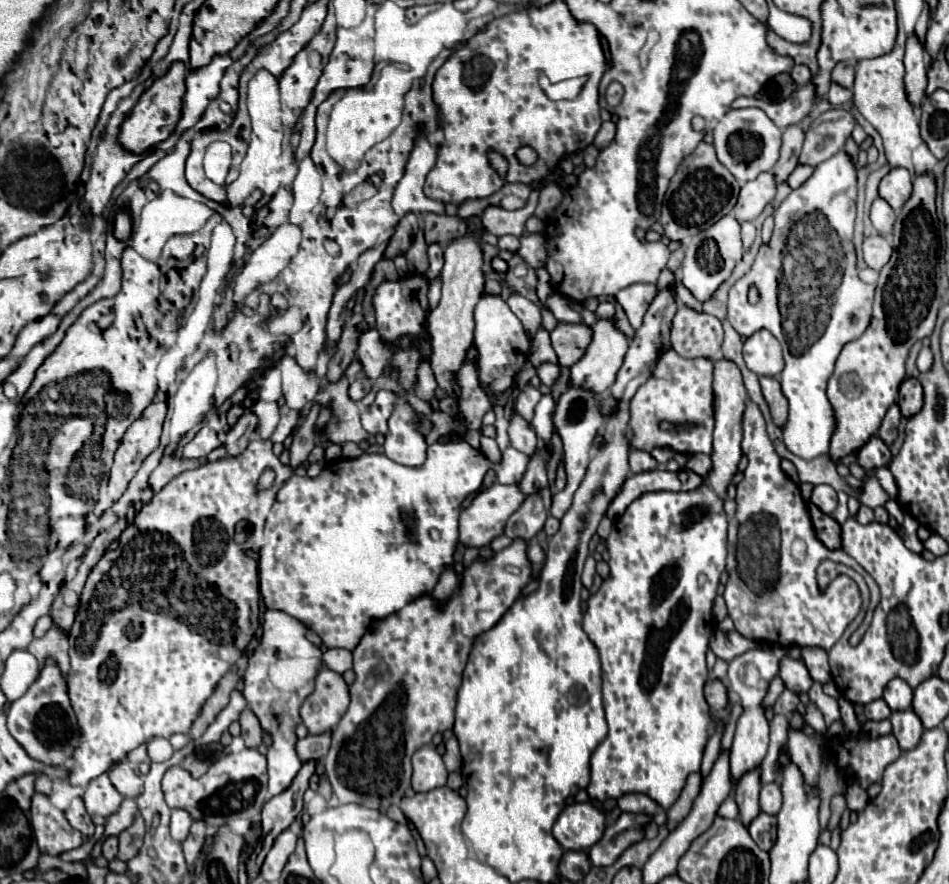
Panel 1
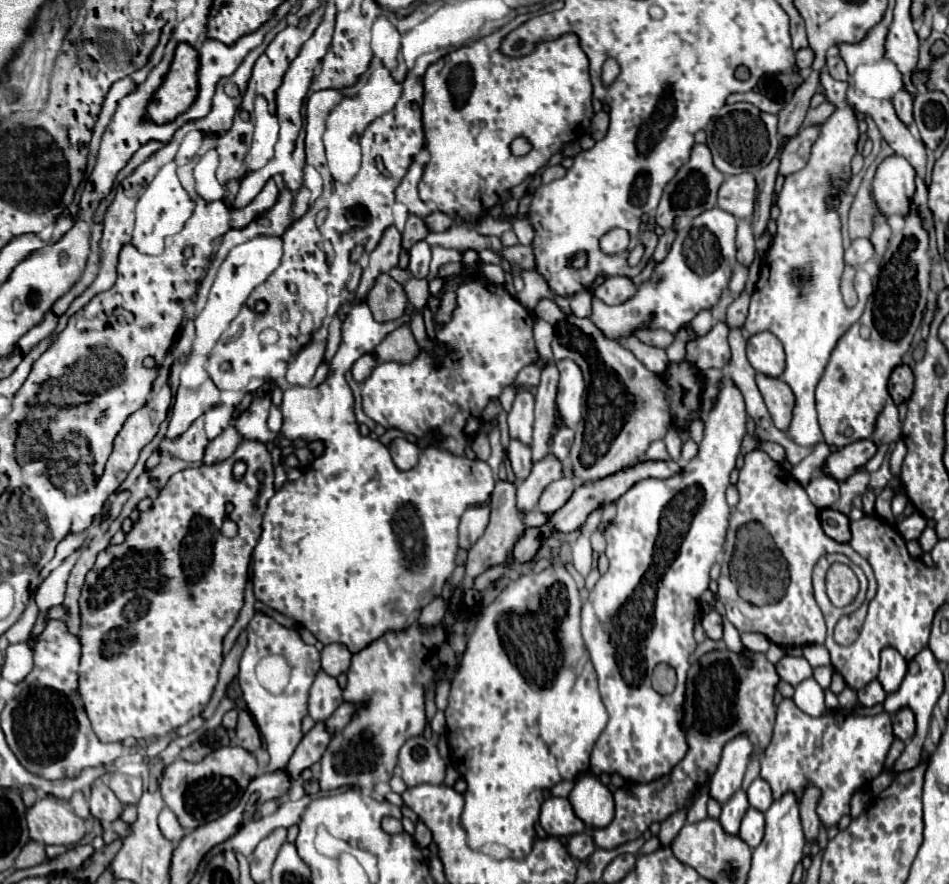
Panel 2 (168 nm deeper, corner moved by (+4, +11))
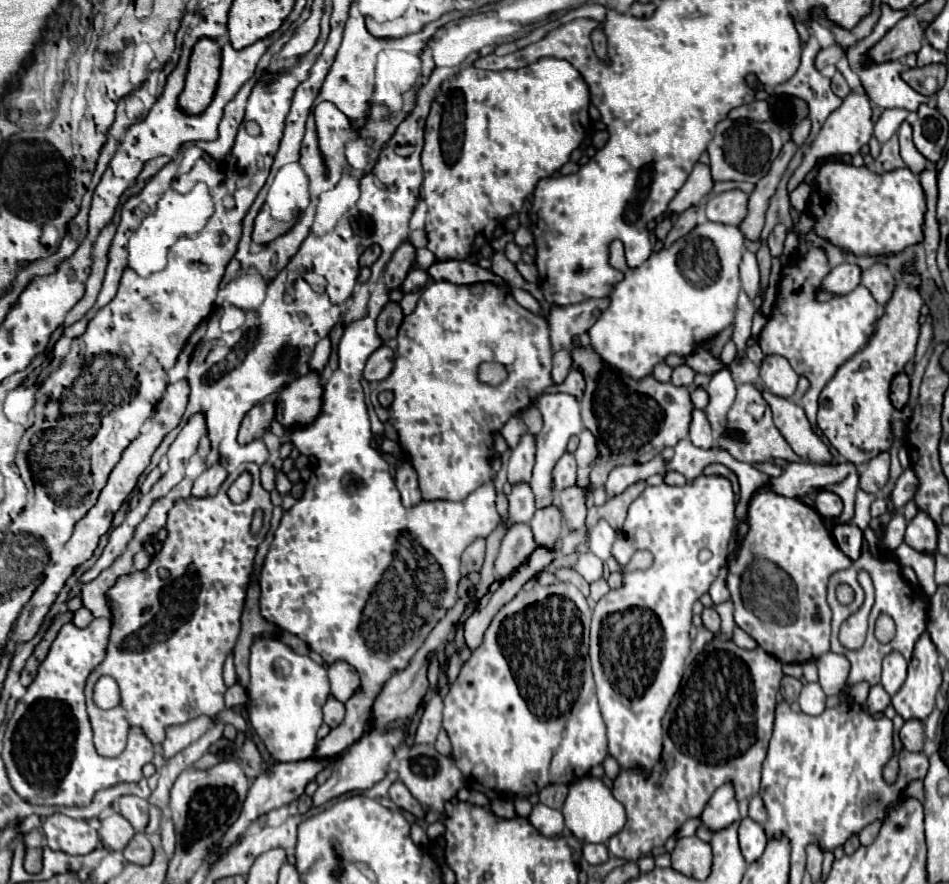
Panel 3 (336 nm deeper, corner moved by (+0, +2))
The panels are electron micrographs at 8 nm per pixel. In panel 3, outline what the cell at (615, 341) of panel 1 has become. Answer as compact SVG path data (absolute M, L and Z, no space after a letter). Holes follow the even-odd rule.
M561 392L543 394L535 402L535 406L543 414L543 430L537 434L537 456L535 456L535 468L533 468L529 486L535 496L535 508L547 508L553 504L553 498L555 498L553 496L553 466L565 454L569 438L573 434L581 432L583 422L581 422L581 414L579 414L579 402L577 402L577 398L573 398L569 394L561 394Z

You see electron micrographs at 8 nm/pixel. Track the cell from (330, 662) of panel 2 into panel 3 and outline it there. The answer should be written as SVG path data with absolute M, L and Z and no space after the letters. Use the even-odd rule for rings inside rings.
M335 662L327 668L329 682L331 682L331 694L339 702L347 702L359 688L359 674L357 670L347 662Z

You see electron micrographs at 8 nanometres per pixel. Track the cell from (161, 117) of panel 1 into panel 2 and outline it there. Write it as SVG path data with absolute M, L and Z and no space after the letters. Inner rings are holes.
M181 43L169 73L163 77L163 83L147 105L147 121L165 125L189 109L197 97L197 67L197 51L191 45Z

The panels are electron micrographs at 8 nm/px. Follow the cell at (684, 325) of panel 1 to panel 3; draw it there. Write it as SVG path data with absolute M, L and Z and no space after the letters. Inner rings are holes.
M681 364L681 366L677 366L677 368L673 370L671 382L673 382L675 386L691 386L691 384L693 384L693 376L695 376L695 372L693 372L687 364Z

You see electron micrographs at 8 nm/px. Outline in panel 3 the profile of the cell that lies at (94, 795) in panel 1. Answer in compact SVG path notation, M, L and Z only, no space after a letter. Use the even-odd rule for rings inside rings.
M111 812L109 816L105 816L101 820L99 836L101 836L101 842L107 850L121 852L121 850L125 850L125 846L135 836L135 830L119 812Z

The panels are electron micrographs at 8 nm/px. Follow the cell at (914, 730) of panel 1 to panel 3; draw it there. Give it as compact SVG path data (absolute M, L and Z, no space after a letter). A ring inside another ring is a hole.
M907 720L899 732L899 738L909 752L921 752L923 750L923 722Z

